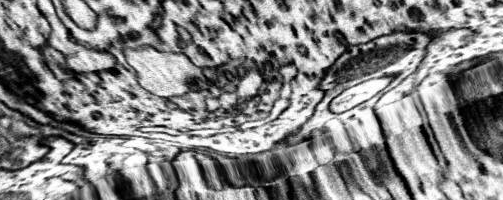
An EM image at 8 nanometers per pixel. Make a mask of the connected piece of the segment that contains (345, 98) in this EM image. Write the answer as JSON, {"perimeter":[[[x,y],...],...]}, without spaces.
{"perimeter":[[[393,77],[372,78],[372,80],[366,80],[362,84],[356,84],[356,86],[344,90],[342,94],[338,94],[330,104],[330,110],[332,112],[346,112],[346,110],[370,100],[378,92],[385,91],[392,79]]]}

